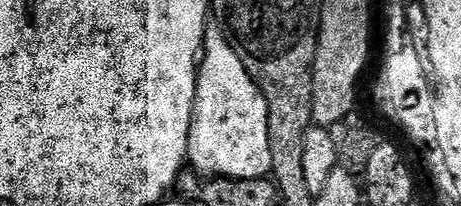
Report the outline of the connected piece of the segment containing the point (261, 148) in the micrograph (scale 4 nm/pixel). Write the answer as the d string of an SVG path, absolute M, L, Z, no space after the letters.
M219 26L204 29L204 50L196 70L196 97L192 125L188 135L188 159L191 171L204 178L221 180L262 180L272 171L270 138L268 137L268 103L260 88L242 66L238 54L226 42Z

